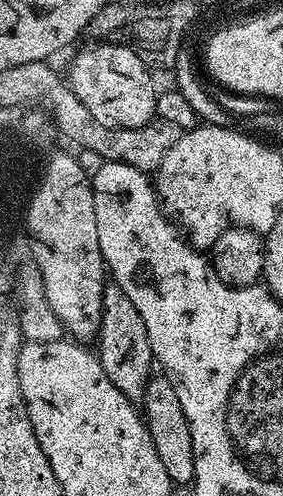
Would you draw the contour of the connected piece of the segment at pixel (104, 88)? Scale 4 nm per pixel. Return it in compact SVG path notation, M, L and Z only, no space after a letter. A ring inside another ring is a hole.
M103 41L90 43L86 46L88 46L87 49L80 50L70 65L68 84L70 90L76 95L76 99L80 99L80 103L84 103L84 107L88 107L89 113L99 123L104 123L104 127L112 127L113 129L135 129L136 127L144 127L149 121L155 120L156 88L154 89L154 81L150 78L149 71L146 70L145 63L147 62L144 57L127 44Z

